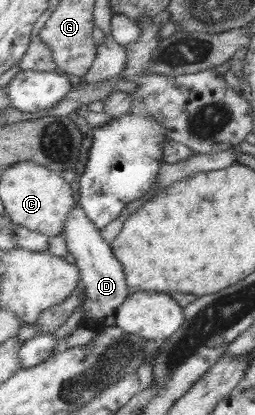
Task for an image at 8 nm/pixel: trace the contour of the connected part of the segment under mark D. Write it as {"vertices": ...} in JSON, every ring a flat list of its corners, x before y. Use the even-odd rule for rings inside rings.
{"vertices":[[77,204,71,209,65,224,61,233,67,239,69,252,81,271,81,283,86,288,84,320,91,321,100,329,113,327,117,324,117,309,123,306,123,302,133,293,127,283,124,266,81,205]]}

